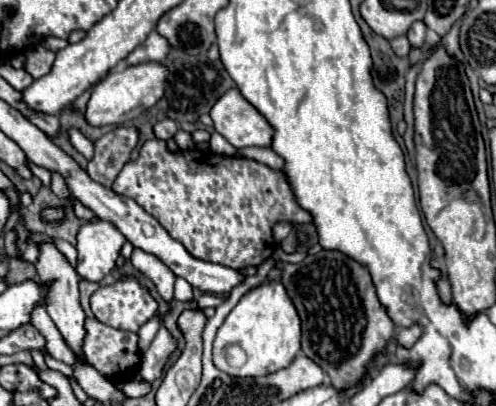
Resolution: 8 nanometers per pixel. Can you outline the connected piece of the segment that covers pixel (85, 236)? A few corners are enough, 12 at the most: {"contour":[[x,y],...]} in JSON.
{"contour":[[105,219],[77,233],[77,273],[99,283],[115,269],[125,235]]}

